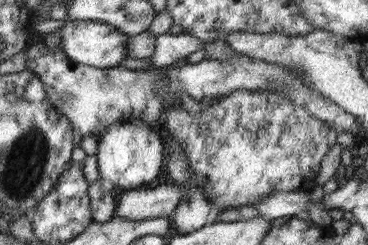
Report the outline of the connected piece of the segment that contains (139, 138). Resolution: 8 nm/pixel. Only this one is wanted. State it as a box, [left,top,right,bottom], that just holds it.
[96,118,165,190]

